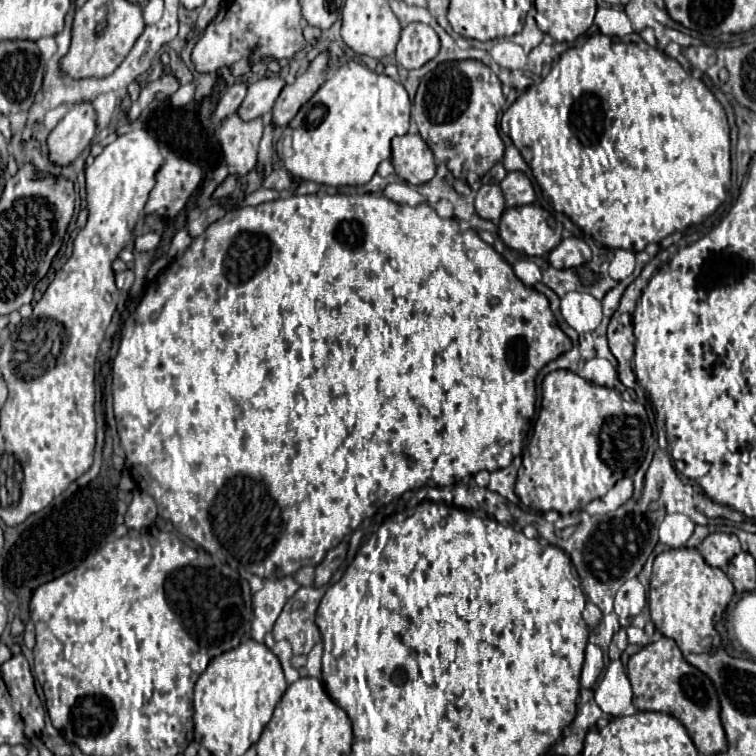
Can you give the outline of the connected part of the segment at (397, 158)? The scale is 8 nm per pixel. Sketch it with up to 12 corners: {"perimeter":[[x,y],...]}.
{"perimeter":[[420,135],[392,139],[396,177],[428,183],[436,161]]}

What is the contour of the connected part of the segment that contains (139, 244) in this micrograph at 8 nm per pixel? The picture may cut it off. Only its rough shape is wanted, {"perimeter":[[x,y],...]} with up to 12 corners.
{"perimeter":[[156,231],[140,235],[134,239],[138,251],[156,249],[160,235]]}

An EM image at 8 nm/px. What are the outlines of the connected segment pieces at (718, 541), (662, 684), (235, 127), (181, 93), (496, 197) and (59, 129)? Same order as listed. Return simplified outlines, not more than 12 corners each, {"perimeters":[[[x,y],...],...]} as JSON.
{"perimeters":[[[712,533],[702,541],[708,565],[726,569],[740,551],[736,535]],[[662,637],[628,661],[634,707],[676,717],[702,755],[728,749],[718,693]],[[262,119],[220,121],[218,139],[230,175],[212,193],[222,199],[256,167]],[[196,81],[180,85],[168,99],[172,107],[184,107],[192,101]],[[482,185],[476,193],[476,213],[498,221],[504,197],[498,185]],[[92,103],[72,105],[50,131],[48,159],[70,165],[92,145]]]}

